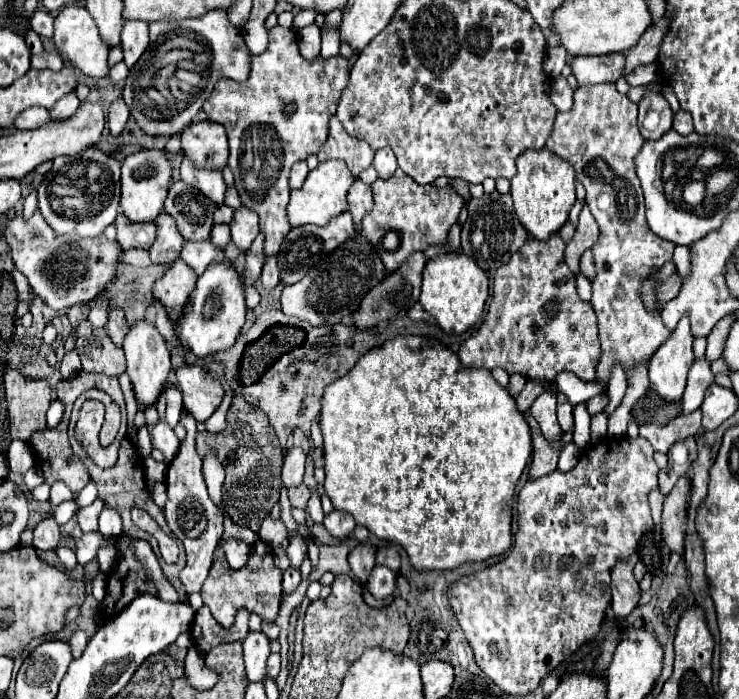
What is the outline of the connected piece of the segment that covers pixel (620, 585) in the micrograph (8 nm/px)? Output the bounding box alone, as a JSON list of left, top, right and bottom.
[612,554,640,620]

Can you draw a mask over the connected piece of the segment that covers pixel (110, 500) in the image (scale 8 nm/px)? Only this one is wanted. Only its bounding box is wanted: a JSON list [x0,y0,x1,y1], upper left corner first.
[68,389,168,532]

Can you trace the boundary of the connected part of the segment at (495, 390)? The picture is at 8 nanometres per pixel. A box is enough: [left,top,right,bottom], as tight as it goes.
[322,336,530,570]

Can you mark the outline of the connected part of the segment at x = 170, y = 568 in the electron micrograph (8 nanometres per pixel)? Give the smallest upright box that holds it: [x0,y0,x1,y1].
[162,548,186,600]

